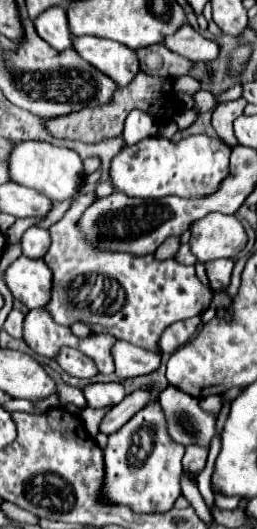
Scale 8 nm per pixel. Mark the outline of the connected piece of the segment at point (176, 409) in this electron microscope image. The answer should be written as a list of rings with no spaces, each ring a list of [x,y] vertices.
[[[167,387],[159,393],[159,403],[167,415],[169,435],[173,441],[191,445],[201,443],[209,447],[215,435],[215,421],[217,415],[209,415],[199,407],[199,399],[187,395],[175,387]]]

